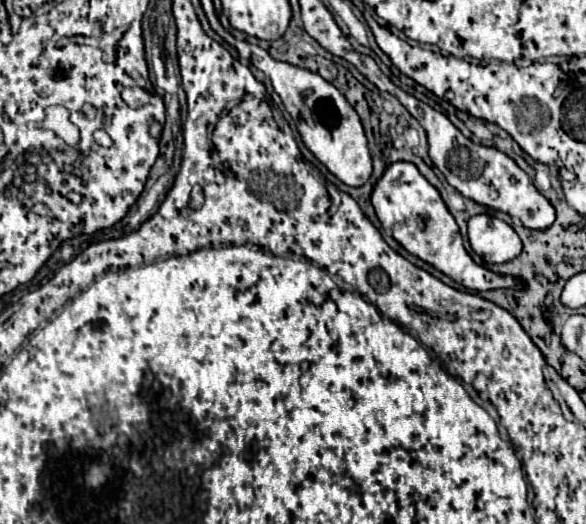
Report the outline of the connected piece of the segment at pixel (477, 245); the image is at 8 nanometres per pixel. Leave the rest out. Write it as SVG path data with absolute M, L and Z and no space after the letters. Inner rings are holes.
M474 215L468 221L468 241L486 265L508 263L522 251L518 233L504 221L490 215Z

